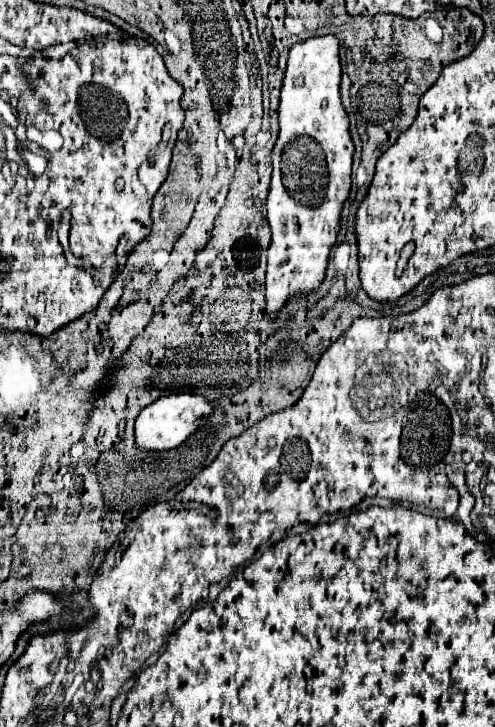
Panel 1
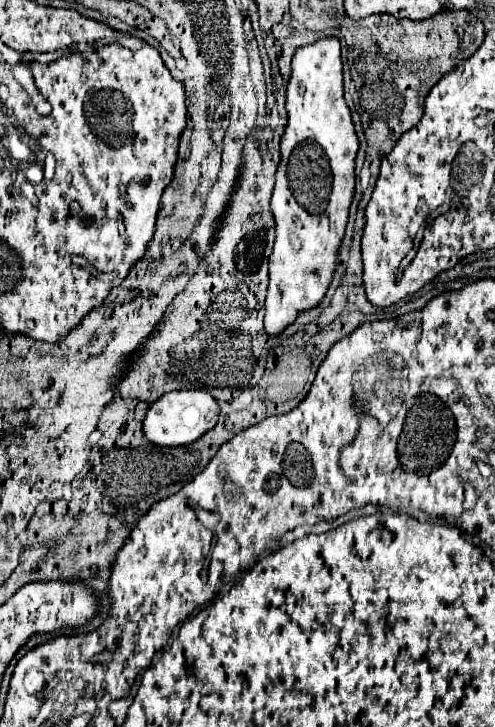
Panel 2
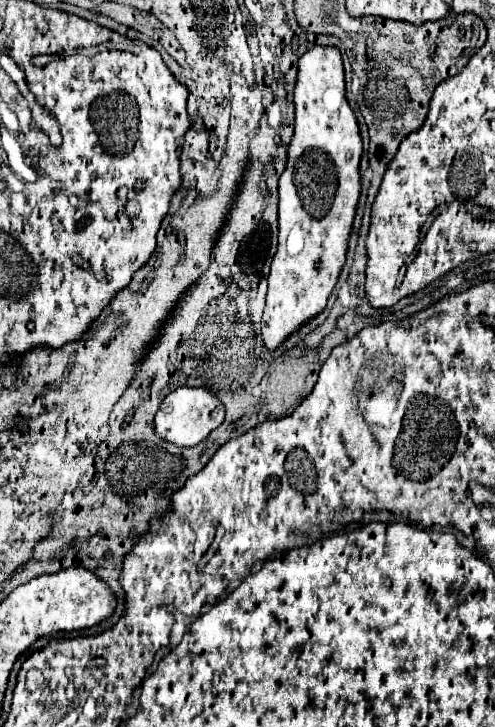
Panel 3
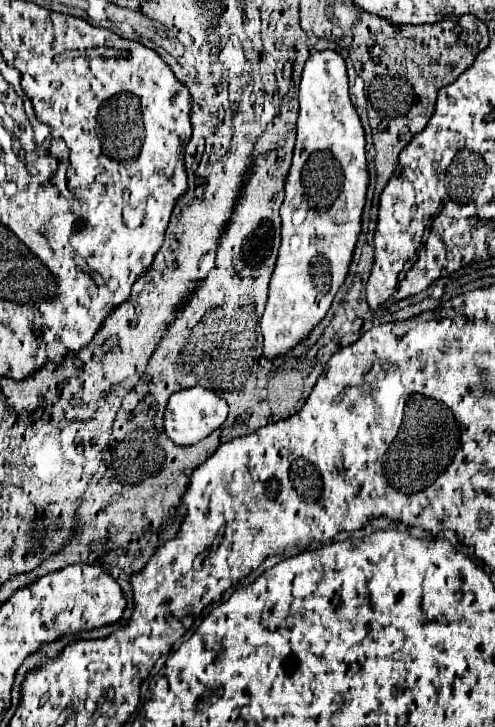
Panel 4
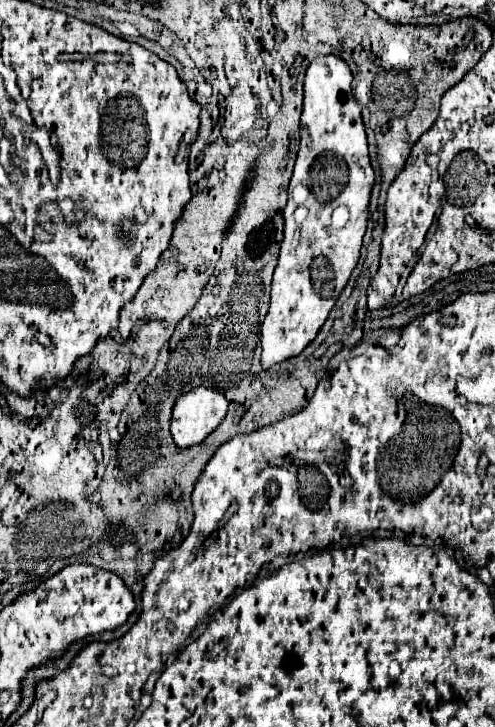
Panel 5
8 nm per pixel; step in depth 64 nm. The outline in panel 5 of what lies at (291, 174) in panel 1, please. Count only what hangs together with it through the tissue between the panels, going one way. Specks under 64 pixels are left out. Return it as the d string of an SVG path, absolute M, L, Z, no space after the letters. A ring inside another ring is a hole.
M334 54L318 56L308 66L304 78L304 112L300 122L300 136L300 152L288 188L288 204L284 208L284 240L280 246L278 266L274 270L270 310L262 322L260 364L264 370L270 370L274 364L280 364L292 356L298 356L318 336L348 278L352 276L352 270L358 264L362 238L366 232L370 194L376 178L374 168L370 164L368 140L364 132L360 106L352 94L350 66ZM338 206L348 208L348 222L344 224L344 228L336 230L332 228L332 212Z

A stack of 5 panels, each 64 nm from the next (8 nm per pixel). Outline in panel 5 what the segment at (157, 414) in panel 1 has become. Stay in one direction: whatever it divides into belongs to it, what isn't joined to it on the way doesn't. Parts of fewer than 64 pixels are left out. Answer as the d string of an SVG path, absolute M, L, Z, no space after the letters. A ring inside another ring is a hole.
M198 386L180 396L172 410L172 438L178 448L198 446L224 420L228 400L222 392Z

